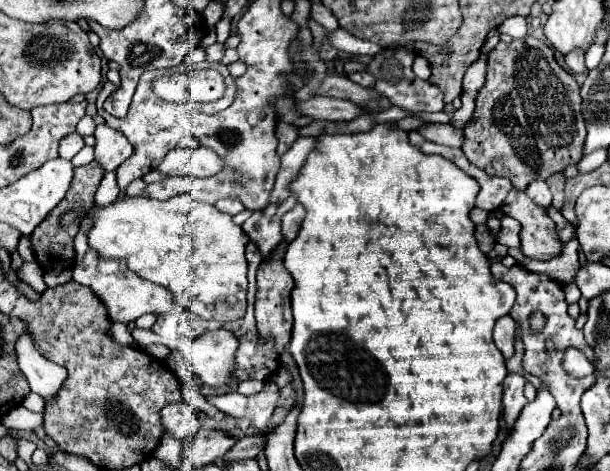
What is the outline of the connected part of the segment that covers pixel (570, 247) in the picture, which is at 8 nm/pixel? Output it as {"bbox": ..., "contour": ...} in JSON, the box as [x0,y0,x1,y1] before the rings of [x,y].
{"bbox":[508,236,580,285],"contour":[[[577,236],[564,244],[563,251],[559,257],[554,257],[550,261],[531,260],[523,255],[520,247],[508,248],[508,254],[511,255],[517,263],[521,263],[531,272],[538,272],[544,274],[557,282],[564,285],[574,283],[574,277],[580,268],[578,259],[579,242]]]}

